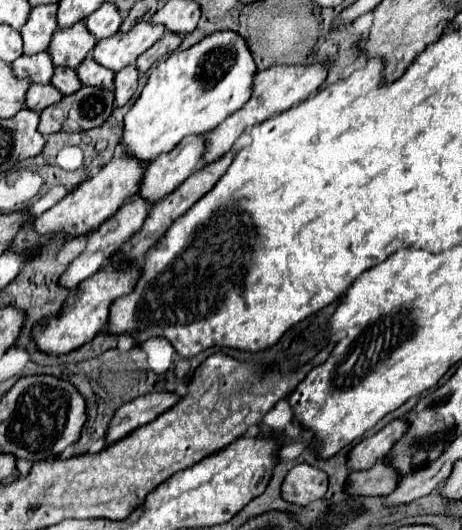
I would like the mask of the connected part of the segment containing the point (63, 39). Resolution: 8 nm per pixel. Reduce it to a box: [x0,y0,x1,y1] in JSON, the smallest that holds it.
[48,21,96,69]

